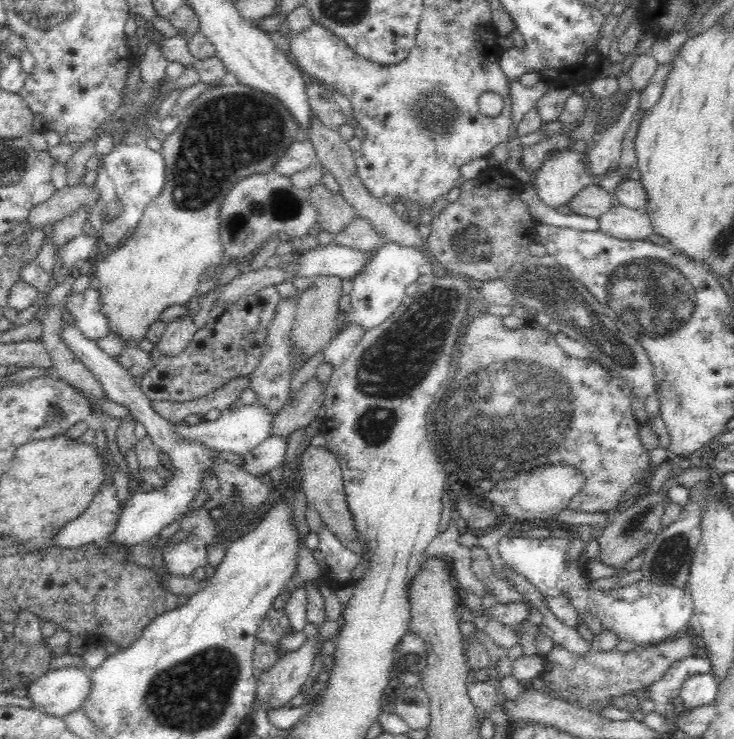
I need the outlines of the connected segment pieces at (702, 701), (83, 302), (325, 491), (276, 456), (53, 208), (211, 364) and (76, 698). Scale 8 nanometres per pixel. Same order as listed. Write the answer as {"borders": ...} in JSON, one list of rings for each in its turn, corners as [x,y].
{"borders":[[[[712,673],[697,674],[687,678],[678,694],[678,709],[693,709],[713,703],[718,688],[718,681]]],[[[98,292],[68,294],[61,306],[72,311],[75,325],[90,340],[98,340],[110,336],[110,324],[101,310]]],[[[308,445],[307,449],[301,454],[299,472],[301,474],[301,487],[307,497],[309,506],[319,512],[325,526],[336,535],[336,538],[348,550],[355,552],[359,557],[362,556],[366,541],[358,537],[352,513],[348,509],[342,482],[342,471],[336,455],[330,452],[327,447]]],[[[269,435],[252,450],[242,454],[244,460],[242,469],[256,476],[267,474],[272,468],[283,465],[286,450],[288,450],[287,439]]],[[[95,184],[67,185],[62,190],[56,191],[46,202],[30,209],[27,216],[28,227],[38,228],[38,226],[54,224],[72,214],[77,208],[92,208],[98,199],[99,191]]],[[[271,285],[228,305],[214,302],[208,321],[196,329],[186,348],[177,355],[163,356],[145,372],[140,379],[142,393],[151,400],[188,402],[222,388],[232,378],[250,376],[264,354],[268,324],[280,299],[278,289]]],[[[50,668],[29,684],[27,696],[42,713],[63,719],[66,714],[82,707],[82,700],[90,692],[90,686],[90,671],[87,668]]]]}

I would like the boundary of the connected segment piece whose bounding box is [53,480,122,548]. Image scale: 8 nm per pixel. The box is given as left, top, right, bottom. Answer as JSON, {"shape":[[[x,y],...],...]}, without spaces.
{"shape":[[[106,480],[88,508],[55,534],[53,546],[76,548],[90,543],[102,546],[116,529],[121,508],[114,482]]]}

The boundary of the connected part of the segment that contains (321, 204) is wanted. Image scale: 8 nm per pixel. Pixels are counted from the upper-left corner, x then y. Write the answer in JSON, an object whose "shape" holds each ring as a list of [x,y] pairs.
{"shape":[[[324,183],[306,188],[306,193],[318,211],[316,218],[318,231],[327,230],[332,234],[340,234],[357,217],[354,207],[343,195],[332,193]]]}

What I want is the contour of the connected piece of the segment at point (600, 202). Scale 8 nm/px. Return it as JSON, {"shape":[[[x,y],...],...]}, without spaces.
{"shape":[[[597,181],[585,186],[575,194],[568,202],[573,214],[581,214],[598,218],[608,212],[616,204],[614,198]]]}

